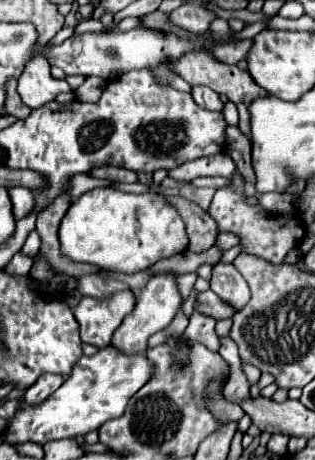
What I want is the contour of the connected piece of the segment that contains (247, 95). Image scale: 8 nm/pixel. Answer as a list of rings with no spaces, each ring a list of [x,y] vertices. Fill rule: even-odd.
[[[204,48],[204,52],[190,52],[184,60],[176,60],[172,62],[174,68],[176,68],[176,74],[180,78],[184,78],[188,84],[200,84],[200,86],[208,86],[212,88],[214,92],[218,94],[224,94],[228,96],[228,100],[232,100],[238,108],[238,114],[240,114],[240,130],[244,136],[250,136],[250,112],[248,112],[248,106],[256,100],[256,98],[262,98],[266,96],[268,92],[264,88],[260,88],[252,76],[246,72],[246,70],[240,70],[238,66],[226,66],[226,64],[220,64],[218,60],[212,60],[212,48]]]

